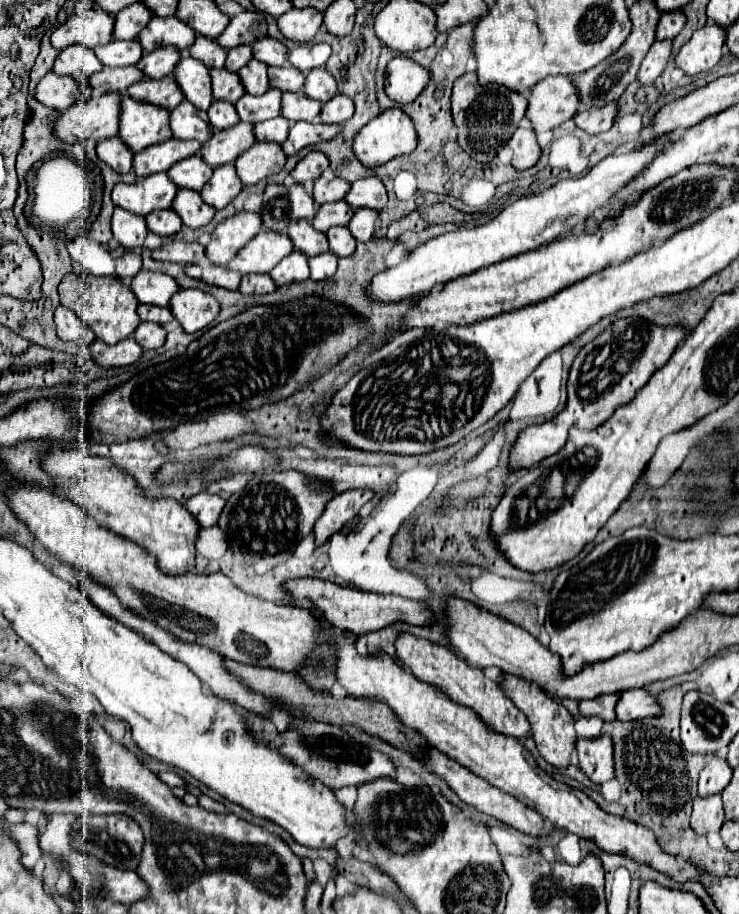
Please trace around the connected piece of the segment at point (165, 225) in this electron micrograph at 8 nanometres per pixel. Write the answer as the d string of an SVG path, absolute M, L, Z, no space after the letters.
M161 209L161 211L151 211L147 217L147 227L149 231L157 235L173 235L181 229L181 217L173 209Z

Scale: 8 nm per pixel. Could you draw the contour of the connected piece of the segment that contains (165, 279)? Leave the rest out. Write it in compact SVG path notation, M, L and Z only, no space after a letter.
M139 271L129 285L139 303L153 303L159 307L169 307L171 297L181 289L171 275L155 271Z

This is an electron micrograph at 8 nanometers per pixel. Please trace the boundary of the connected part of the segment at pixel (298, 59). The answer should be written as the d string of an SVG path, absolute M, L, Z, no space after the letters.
M305 43L289 53L289 63L299 71L307 73L311 69L323 67L331 55L331 47L327 43Z

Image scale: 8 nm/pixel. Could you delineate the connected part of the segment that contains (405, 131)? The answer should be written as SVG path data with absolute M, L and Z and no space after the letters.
M391 107L391 109L385 109L383 113L379 113L375 119L371 119L357 133L357 139L353 143L353 151L355 151L357 159L363 165L367 165L367 167L375 167L375 165L387 163L389 159L393 159L397 155L407 155L415 147L417 147L417 131L415 131L415 125L411 121L411 117L401 107Z

